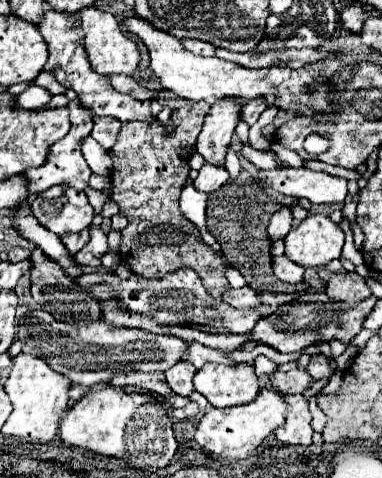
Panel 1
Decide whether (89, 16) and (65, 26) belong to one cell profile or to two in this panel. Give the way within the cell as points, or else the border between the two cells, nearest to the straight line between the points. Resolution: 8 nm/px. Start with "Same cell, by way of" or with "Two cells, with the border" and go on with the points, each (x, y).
Two cells, with the border (72, 14), (72, 17), (79, 22), (79, 28), (83, 32), (81, 44), (86, 50), (88, 61), (92, 65), (93, 70), (97, 72)

